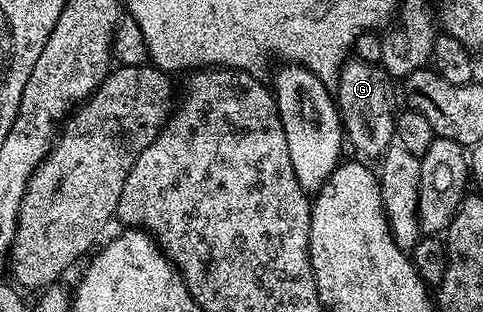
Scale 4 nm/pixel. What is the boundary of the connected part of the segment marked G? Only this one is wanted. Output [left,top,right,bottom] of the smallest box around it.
[336,59,396,158]

